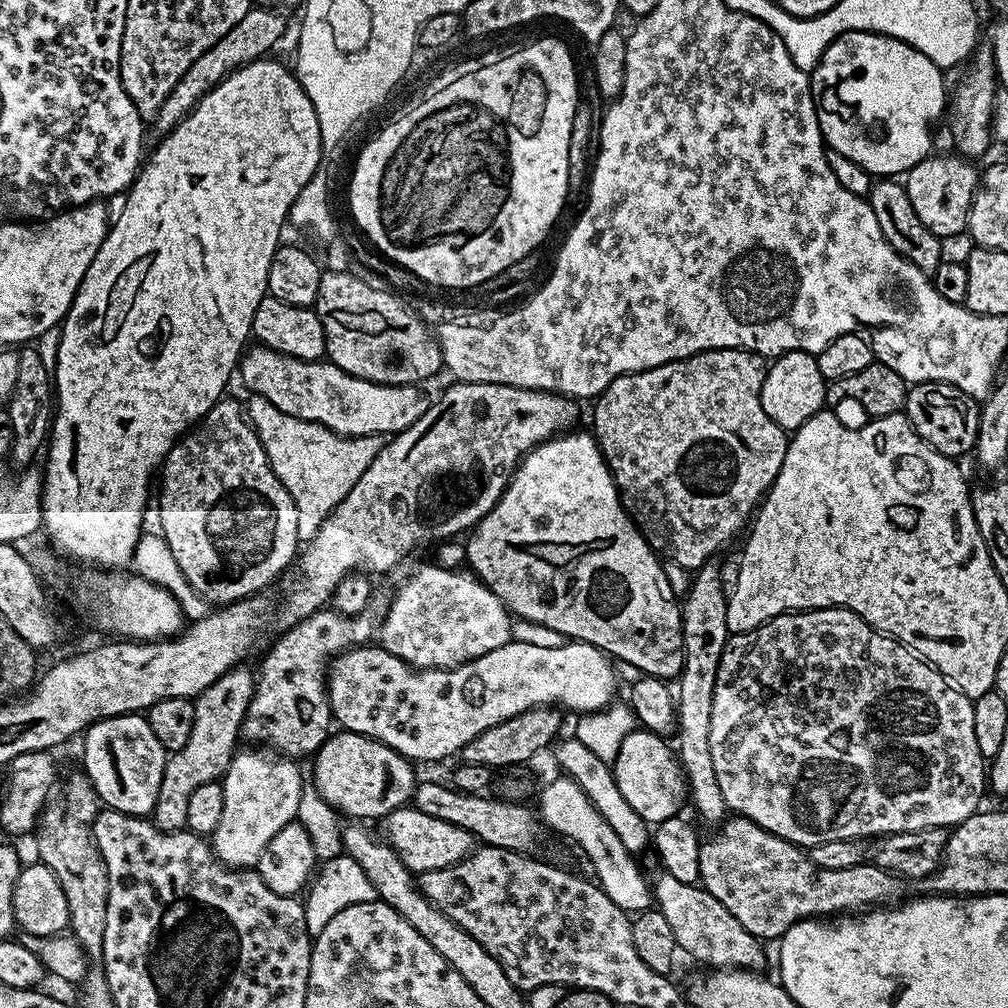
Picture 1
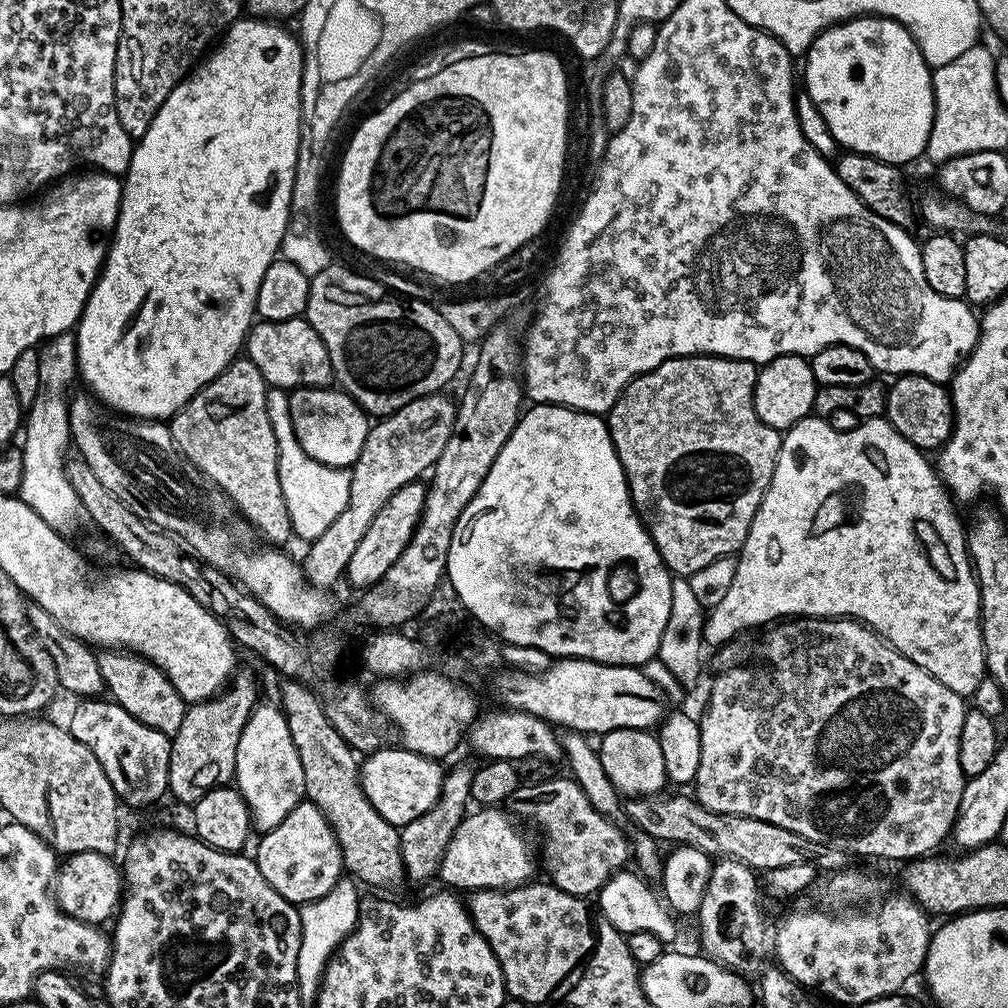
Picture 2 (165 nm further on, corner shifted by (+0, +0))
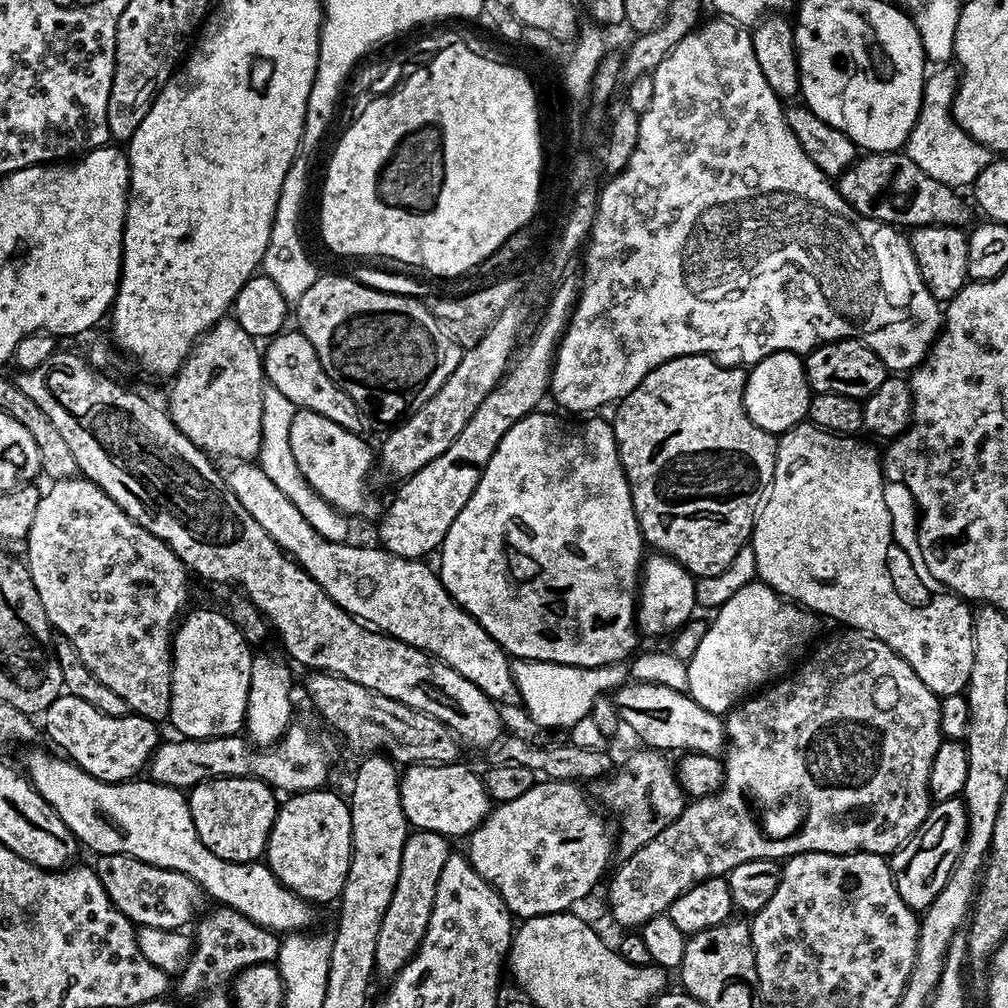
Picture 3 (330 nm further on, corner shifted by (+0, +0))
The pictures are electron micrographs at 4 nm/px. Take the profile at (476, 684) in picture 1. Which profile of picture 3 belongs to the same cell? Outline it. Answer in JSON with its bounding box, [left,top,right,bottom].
[614,682,726,757]

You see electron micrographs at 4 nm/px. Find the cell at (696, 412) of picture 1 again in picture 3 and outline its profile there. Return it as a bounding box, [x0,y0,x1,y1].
[611,354,777,577]

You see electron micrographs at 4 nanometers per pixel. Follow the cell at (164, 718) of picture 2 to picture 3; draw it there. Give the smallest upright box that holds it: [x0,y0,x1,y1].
[26,474,188,722]

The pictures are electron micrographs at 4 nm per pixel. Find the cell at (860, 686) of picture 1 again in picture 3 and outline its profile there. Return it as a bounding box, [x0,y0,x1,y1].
[608,630,942,930]

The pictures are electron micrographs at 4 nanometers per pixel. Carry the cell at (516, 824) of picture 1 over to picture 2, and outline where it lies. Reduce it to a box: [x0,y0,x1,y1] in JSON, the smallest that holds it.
[506,774,630,898]

